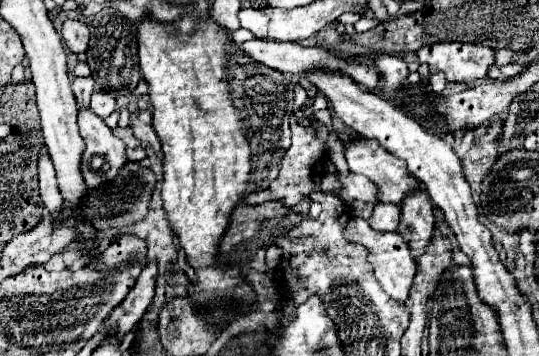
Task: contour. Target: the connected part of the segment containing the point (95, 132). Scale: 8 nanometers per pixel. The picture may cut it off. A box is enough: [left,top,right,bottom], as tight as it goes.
[79,107,127,189]

